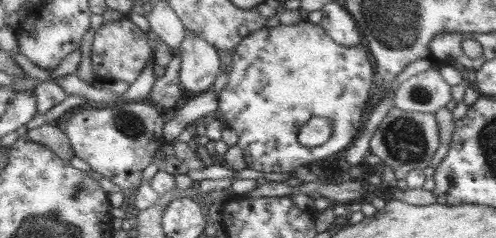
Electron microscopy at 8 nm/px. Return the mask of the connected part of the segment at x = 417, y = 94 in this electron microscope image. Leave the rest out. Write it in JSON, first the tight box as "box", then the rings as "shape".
{"box":[394,66,452,114],"shape":[[[438,66],[407,78],[395,92],[394,107],[434,114],[452,100],[451,86],[443,81]]]}

